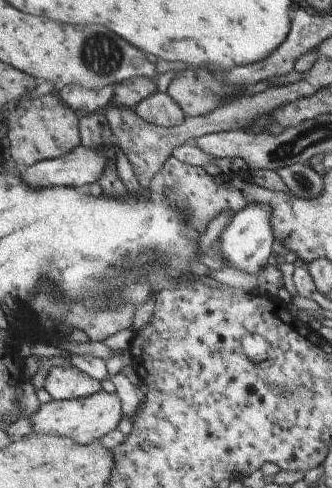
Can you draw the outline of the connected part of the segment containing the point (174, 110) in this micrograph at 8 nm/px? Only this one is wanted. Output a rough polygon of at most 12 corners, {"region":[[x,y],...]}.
{"region":[[167,92],[145,98],[135,110],[162,127],[180,126],[187,117]]}

